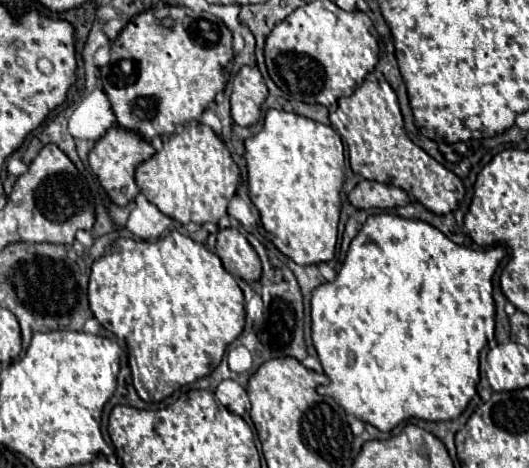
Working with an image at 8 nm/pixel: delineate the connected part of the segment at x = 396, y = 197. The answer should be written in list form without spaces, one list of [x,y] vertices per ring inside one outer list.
[[[361,181],[351,193],[349,193],[349,201],[353,207],[359,209],[389,209],[389,207],[397,207],[397,205],[407,205],[409,197],[403,189],[393,187],[393,185],[381,185],[375,181]]]

